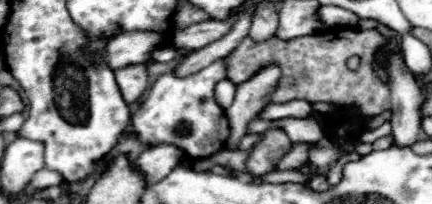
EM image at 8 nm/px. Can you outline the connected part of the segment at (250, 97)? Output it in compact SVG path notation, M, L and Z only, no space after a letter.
M266 66L248 82L236 86L234 104L226 110L226 116L230 120L230 138L226 142L228 150L238 150L242 136L248 134L250 122L256 120L258 114L270 104L270 96L278 88L278 80L280 68Z

